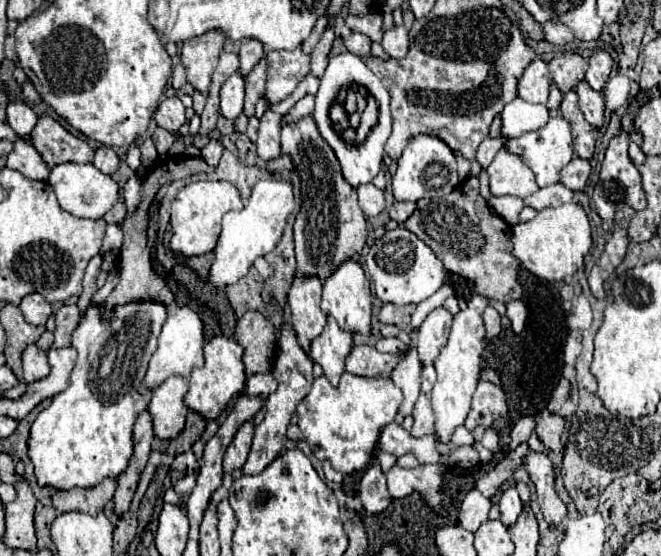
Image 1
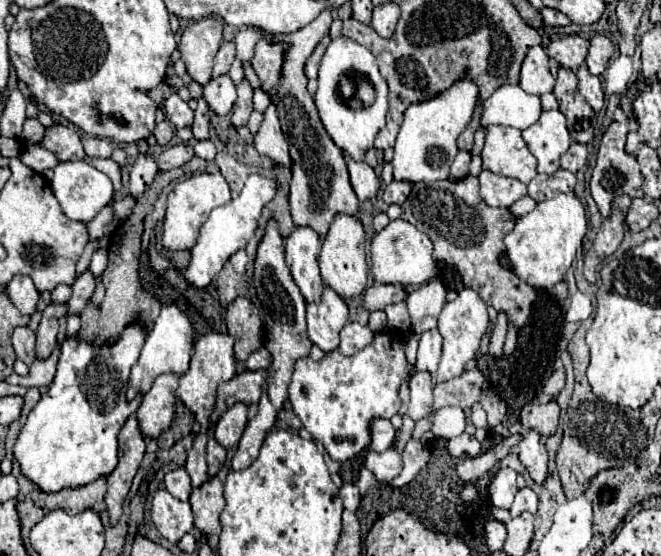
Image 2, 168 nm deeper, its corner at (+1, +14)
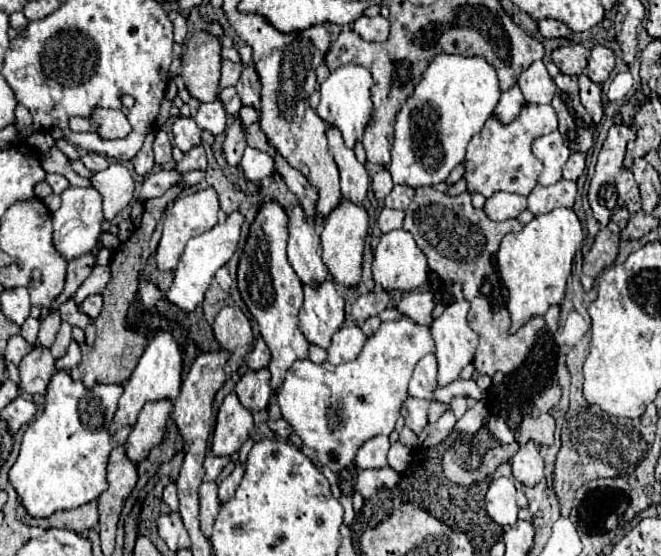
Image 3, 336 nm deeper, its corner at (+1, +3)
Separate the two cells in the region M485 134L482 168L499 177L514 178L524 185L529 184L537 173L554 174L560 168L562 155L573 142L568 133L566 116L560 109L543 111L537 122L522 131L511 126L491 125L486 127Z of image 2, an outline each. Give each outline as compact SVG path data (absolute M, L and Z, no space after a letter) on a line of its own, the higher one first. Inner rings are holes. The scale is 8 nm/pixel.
M557 110L543 111L537 122L521 131L528 150L536 157L537 173L554 174L562 155L573 142L568 133L566 116Z
M511 126L486 127L481 152L482 168L499 177L514 178L524 185L537 175L536 157L528 150L521 130Z

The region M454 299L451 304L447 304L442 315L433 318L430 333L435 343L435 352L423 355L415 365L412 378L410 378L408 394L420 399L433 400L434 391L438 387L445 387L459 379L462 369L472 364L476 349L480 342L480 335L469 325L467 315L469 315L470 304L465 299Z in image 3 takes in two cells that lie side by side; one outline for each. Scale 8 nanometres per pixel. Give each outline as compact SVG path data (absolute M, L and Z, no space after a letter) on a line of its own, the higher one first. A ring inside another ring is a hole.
M454 299L451 304L447 304L446 310L442 315L433 318L430 333L435 343L435 355L438 362L437 384L445 387L459 379L462 369L472 364L476 349L480 342L480 335L469 325L467 315L469 315L470 304L465 299Z
M435 352L423 355L415 365L410 378L408 394L420 399L433 400L437 384L438 362Z

